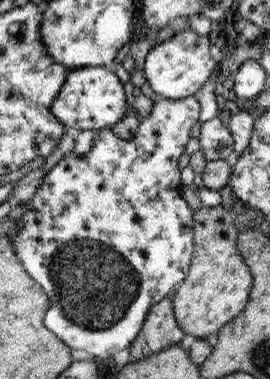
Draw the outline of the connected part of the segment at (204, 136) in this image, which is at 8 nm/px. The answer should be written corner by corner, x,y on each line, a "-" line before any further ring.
225,114
201,124
200,133
200,150
207,162
225,160
234,153
234,141

